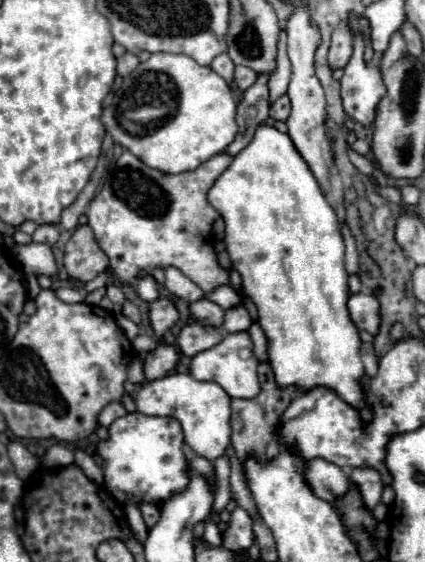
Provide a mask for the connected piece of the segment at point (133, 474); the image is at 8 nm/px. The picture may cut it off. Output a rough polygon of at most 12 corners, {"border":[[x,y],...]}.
{"border":[[130,412],[98,442],[122,504],[162,506],[190,484],[180,422]]}

